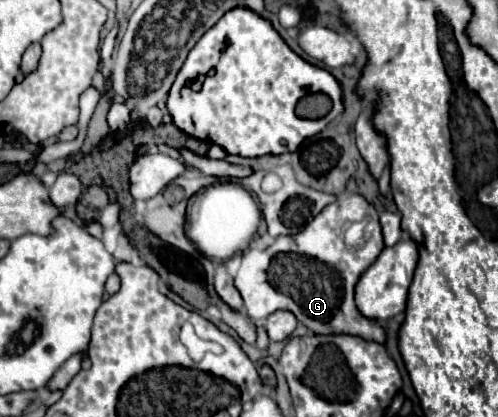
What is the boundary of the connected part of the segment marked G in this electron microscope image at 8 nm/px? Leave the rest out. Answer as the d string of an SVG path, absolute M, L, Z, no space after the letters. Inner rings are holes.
M357 192L355 194L343 194L343 196L339 196L337 202L325 206L315 218L308 220L299 234L295 234L295 236L279 236L279 238L273 240L273 244L269 244L263 250L249 248L243 254L241 266L237 270L235 286L243 296L247 316L251 316L251 320L255 320L255 322L267 318L269 314L273 314L277 310L289 310L313 334L321 334L321 336L351 334L351 336L363 338L363 340L385 344L387 342L387 330L381 326L379 320L371 320L371 318L363 316L357 310L357 304L355 304L355 284L361 278L361 274L377 260L377 256L379 256L379 252L383 248L385 248L383 230L381 230L381 224L379 224L377 210ZM365 214L371 214L375 218L371 222L371 236L369 236L365 246L361 246L357 250L347 250L345 242L343 242L343 234L345 234L345 230L349 228L351 222L361 220Z

